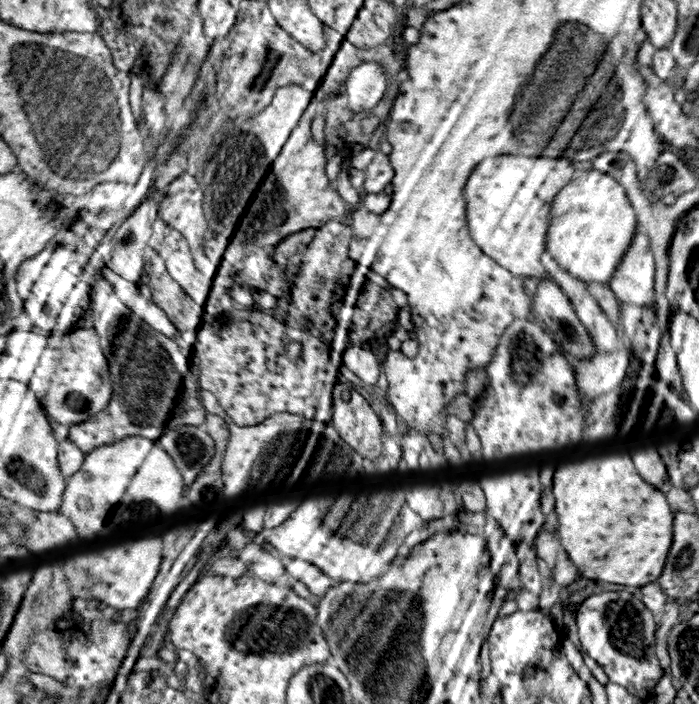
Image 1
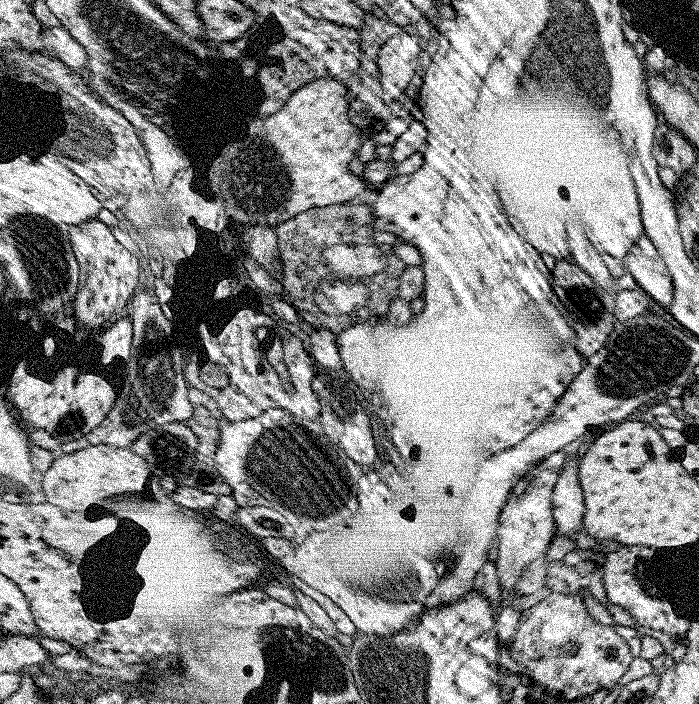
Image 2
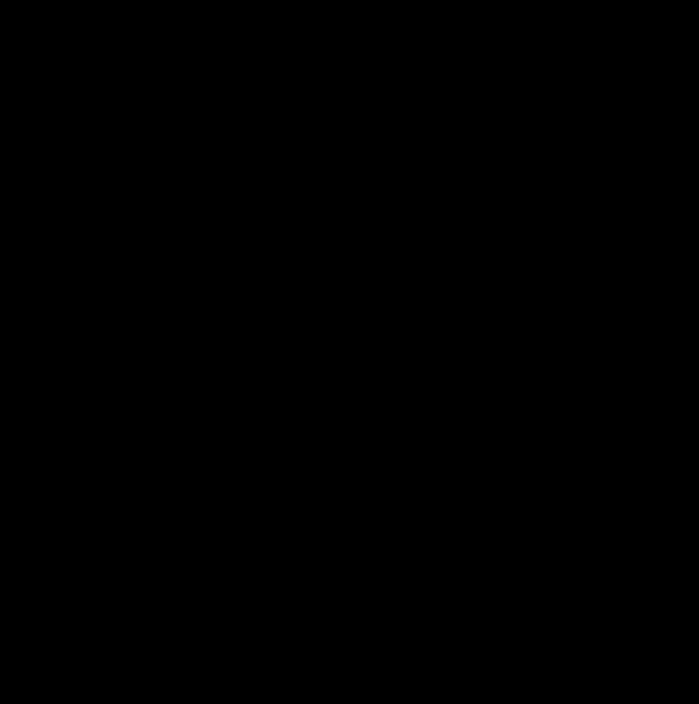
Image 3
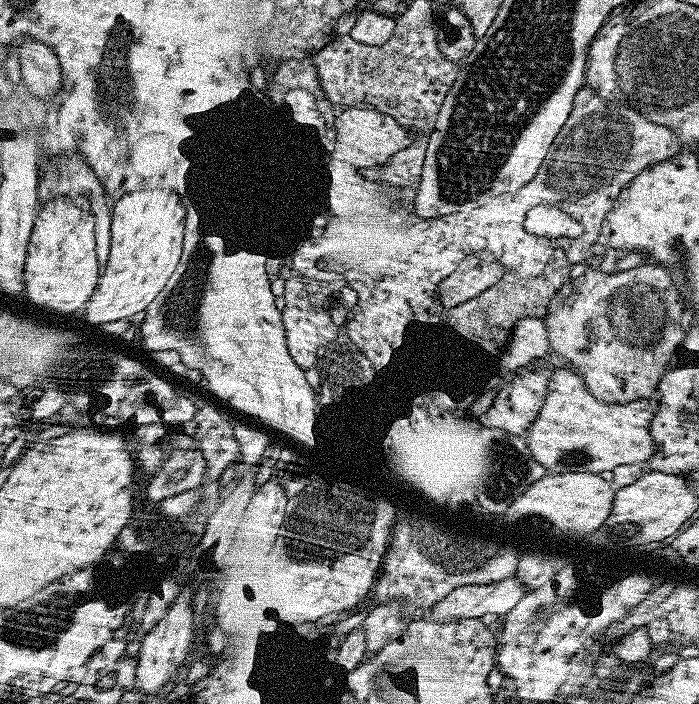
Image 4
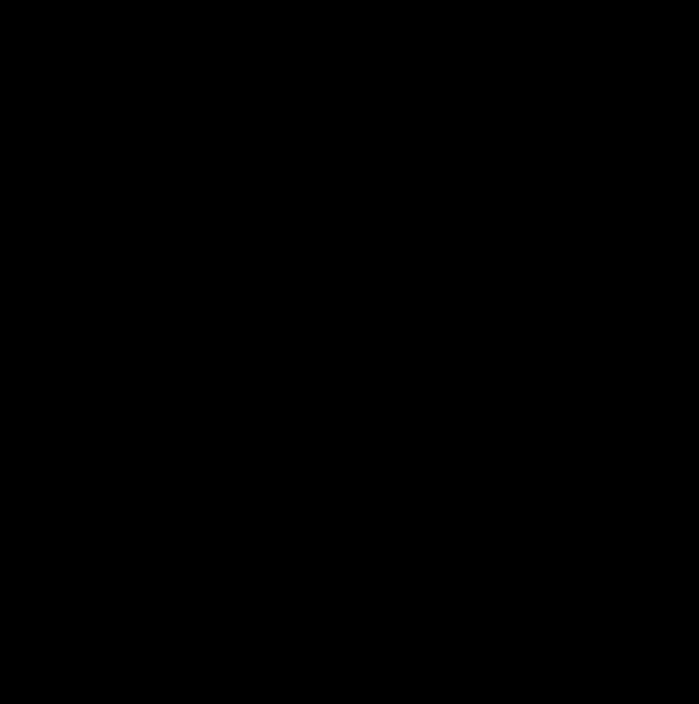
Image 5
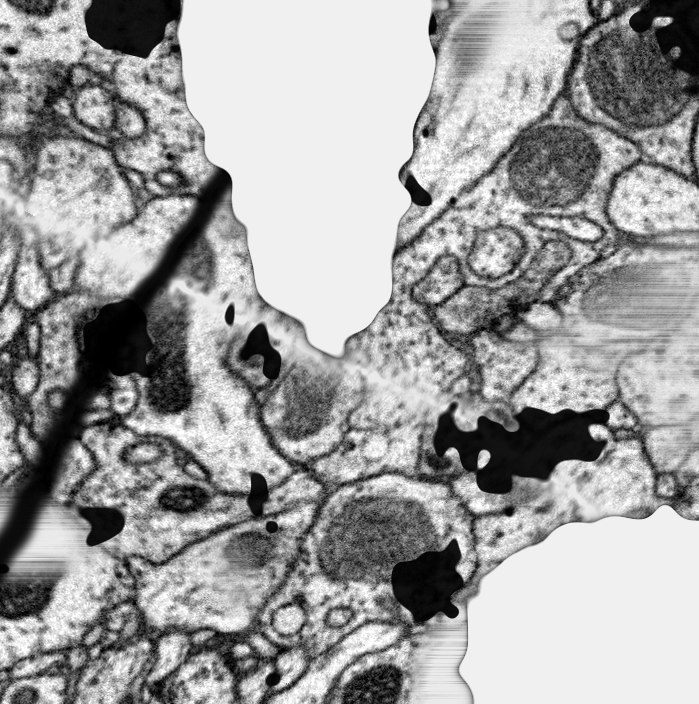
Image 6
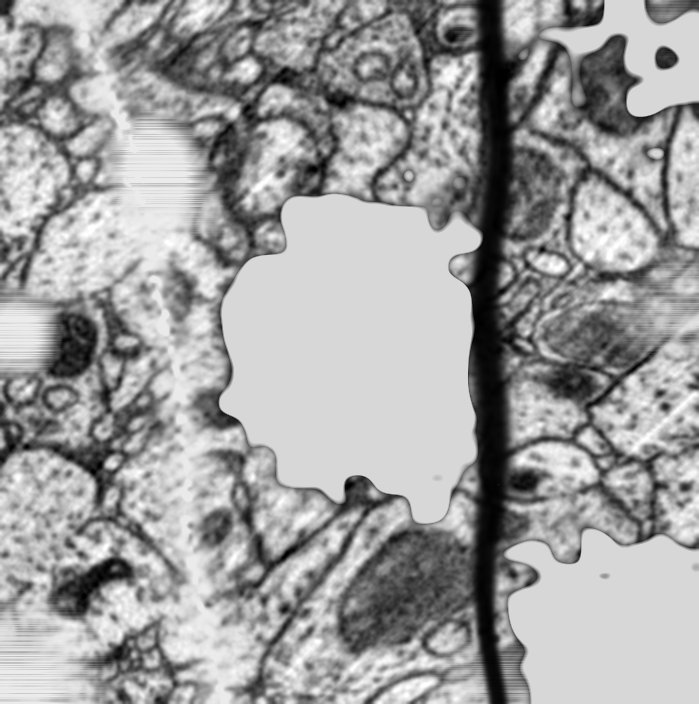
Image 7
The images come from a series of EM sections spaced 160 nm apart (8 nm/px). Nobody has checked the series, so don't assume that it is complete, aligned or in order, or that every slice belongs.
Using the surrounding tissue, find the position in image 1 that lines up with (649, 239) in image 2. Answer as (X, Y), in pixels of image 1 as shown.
(650, 263)

